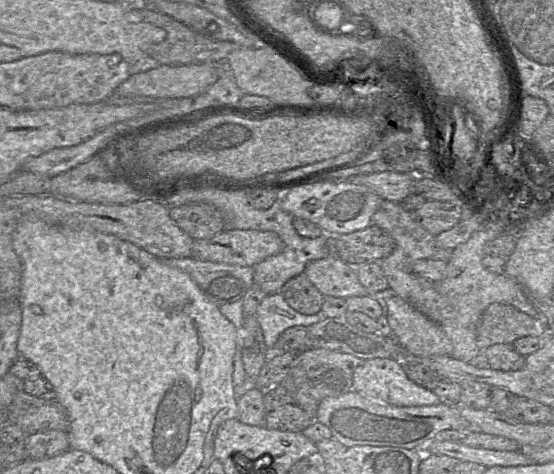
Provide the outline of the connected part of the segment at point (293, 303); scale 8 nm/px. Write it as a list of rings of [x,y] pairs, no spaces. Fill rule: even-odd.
[[[304,272],[289,279],[282,286],[280,293],[294,310],[304,315],[317,314],[325,297]]]

